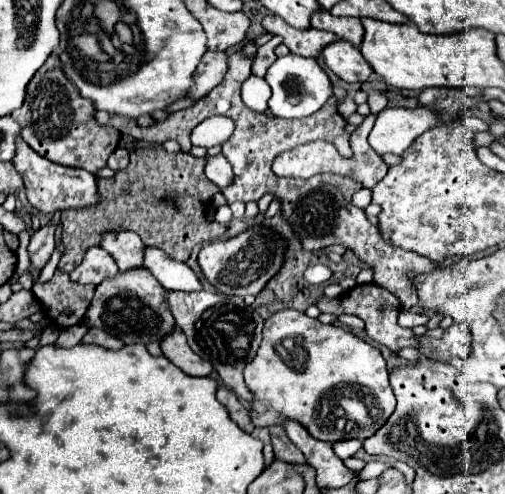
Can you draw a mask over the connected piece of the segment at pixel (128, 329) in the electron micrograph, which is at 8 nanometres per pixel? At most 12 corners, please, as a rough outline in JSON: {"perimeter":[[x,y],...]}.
{"perimeter":[[148,269],[118,271],[96,287],[84,317],[122,343],[174,329]]}

